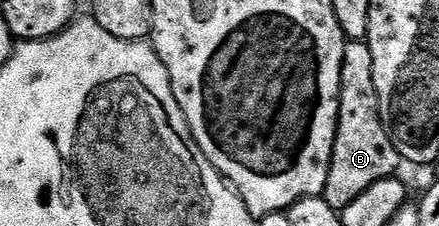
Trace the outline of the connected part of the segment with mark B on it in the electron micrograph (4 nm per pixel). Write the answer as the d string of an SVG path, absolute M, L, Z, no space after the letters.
M347 40L342 60L342 74L340 75L340 95L338 96L338 130L334 140L334 150L330 160L330 174L324 194L328 207L343 210L372 183L380 183L386 177L395 176L399 171L400 158L396 147L392 147L392 139L388 139L388 131L384 131L384 123L380 119L378 100L376 99L376 83L372 83L372 51L365 41Z

